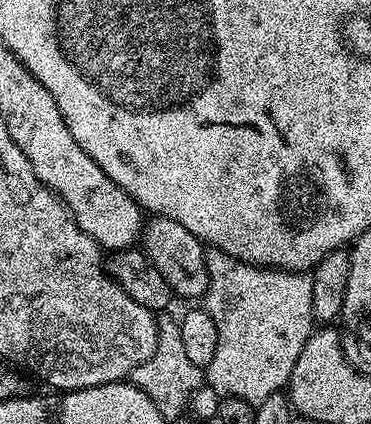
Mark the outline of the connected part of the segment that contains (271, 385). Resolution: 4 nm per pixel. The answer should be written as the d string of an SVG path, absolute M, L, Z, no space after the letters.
M208 248L206 254L211 282L207 288L205 308L213 323L217 323L217 352L213 355L213 363L209 363L205 370L206 384L211 385L220 397L245 399L257 407L290 382L297 355L301 355L305 343L316 328L311 273L251 265L230 257L220 249Z

